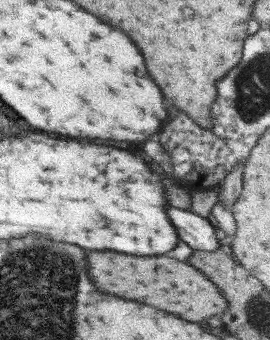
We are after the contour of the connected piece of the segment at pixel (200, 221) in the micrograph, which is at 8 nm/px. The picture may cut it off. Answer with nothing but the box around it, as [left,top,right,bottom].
[170,206,221,251]

